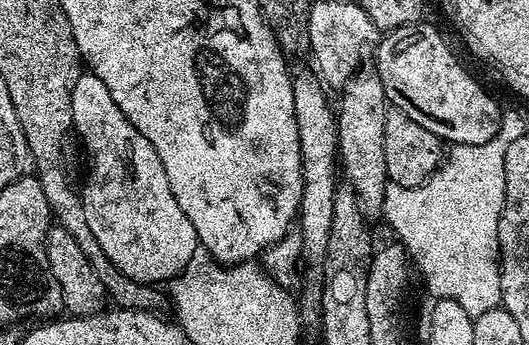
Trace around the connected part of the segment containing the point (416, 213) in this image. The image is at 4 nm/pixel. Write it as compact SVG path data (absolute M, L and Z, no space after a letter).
M500 135L491 138L491 142L483 142L482 144L454 144L448 149L441 167L421 187L400 188L398 184L389 184L385 189L383 217L385 216L386 222L393 227L394 234L398 236L394 237L396 237L401 247L409 255L412 267L416 271L417 268L421 271L421 276L425 279L426 286L434 292L434 297L453 299L472 318L479 317L492 308L501 307L501 262L497 247L497 227L499 226L499 218L501 217L503 202L505 201L505 155L507 154L508 145L509 140L502 138Z

